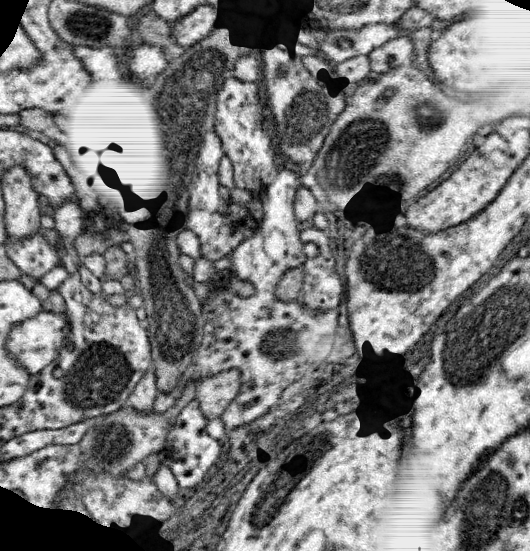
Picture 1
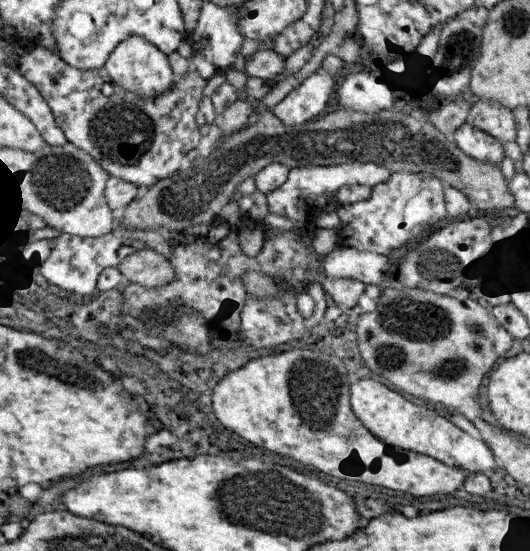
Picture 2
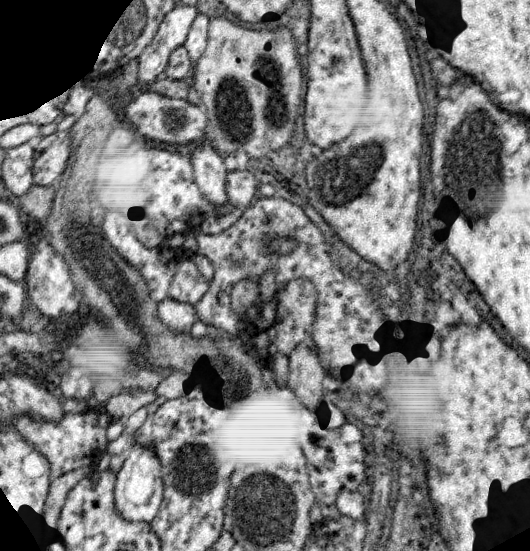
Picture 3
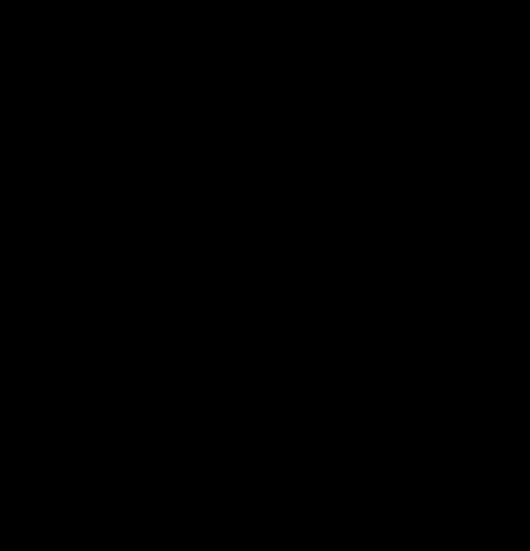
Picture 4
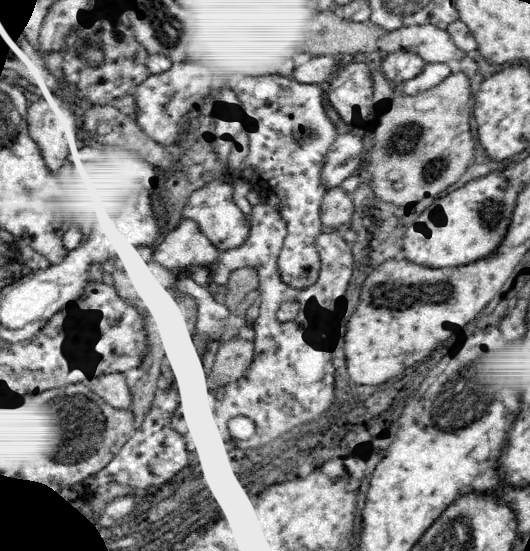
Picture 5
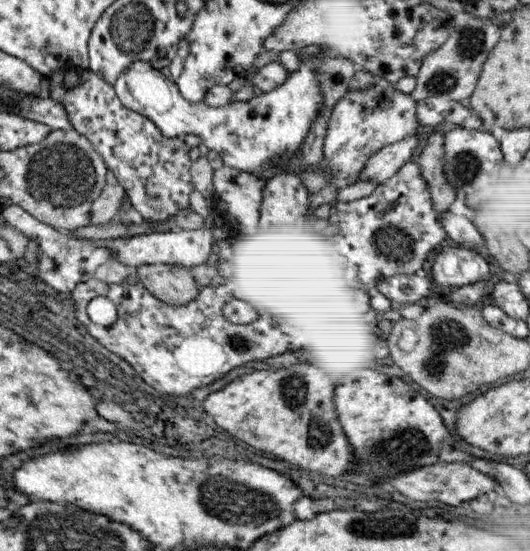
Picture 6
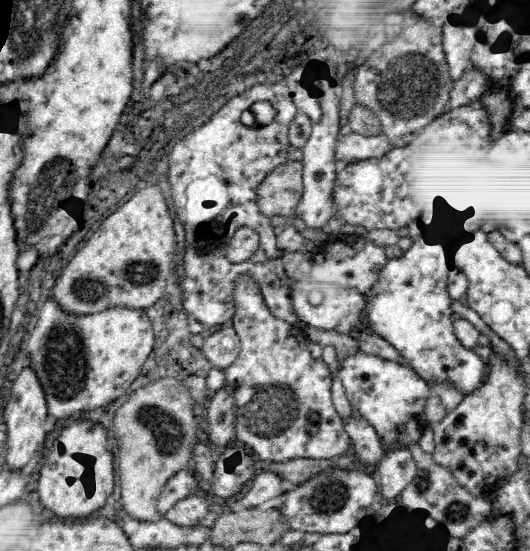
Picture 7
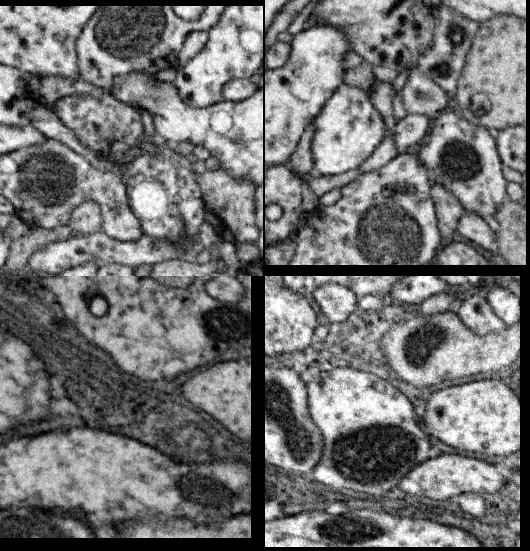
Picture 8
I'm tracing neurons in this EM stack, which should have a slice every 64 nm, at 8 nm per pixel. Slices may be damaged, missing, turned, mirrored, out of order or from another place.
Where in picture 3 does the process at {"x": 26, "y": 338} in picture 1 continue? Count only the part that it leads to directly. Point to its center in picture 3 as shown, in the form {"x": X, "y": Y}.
{"x": 139, "y": 491}

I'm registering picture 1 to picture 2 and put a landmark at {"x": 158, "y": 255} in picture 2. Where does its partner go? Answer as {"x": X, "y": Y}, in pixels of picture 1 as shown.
{"x": 214, "y": 376}

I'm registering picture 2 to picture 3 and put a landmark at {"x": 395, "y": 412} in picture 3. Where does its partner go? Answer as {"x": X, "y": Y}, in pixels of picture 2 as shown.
{"x": 82, "y": 334}

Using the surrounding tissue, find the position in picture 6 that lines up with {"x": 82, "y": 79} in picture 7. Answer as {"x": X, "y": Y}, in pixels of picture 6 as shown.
{"x": 118, "y": 486}

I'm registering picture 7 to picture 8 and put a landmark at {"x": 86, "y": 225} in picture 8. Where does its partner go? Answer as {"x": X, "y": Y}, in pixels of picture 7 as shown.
{"x": 354, "y": 113}

